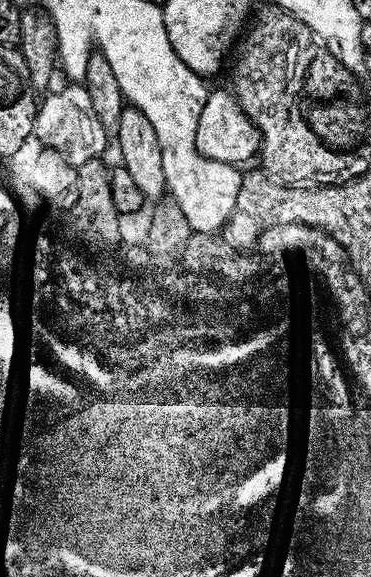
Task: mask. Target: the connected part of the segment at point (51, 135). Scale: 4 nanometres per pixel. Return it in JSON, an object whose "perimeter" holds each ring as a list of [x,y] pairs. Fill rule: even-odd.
{"perimeter":[[[67,86],[71,87],[52,90],[46,96],[48,99],[38,104],[33,135],[36,140],[40,139],[43,147],[61,153],[72,165],[80,168],[90,159],[98,159],[104,154],[102,151],[107,147],[107,139],[109,143],[109,131],[101,125],[97,113],[93,111],[93,101],[89,101],[86,86]]]}

